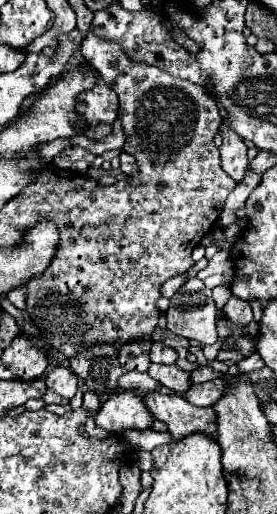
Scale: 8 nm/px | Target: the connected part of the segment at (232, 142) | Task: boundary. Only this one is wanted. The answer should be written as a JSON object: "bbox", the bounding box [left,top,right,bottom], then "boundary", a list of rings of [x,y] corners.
{"bbox":[219,130,249,182],"boundary":[[[223,130],[221,136],[223,136],[223,144],[219,148],[221,150],[221,166],[235,182],[241,182],[243,172],[245,172],[245,168],[249,164],[249,160],[247,160],[247,146],[231,130]]]}

